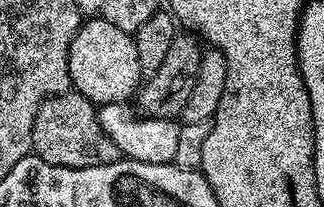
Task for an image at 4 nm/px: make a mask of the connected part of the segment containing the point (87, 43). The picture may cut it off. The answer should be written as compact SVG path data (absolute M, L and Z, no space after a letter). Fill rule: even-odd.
M86 18L71 41L69 82L78 96L81 94L83 98L90 99L93 105L132 100L143 82L139 53L132 34L119 29L119 25L111 25L111 21L106 19Z

